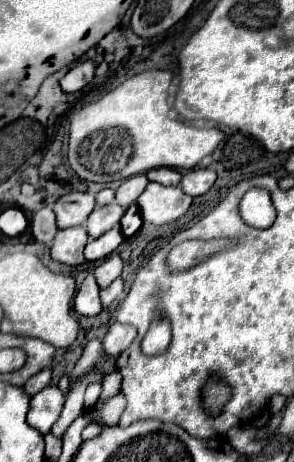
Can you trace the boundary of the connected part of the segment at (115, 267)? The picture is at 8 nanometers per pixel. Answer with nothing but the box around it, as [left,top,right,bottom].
[95,254,123,288]

